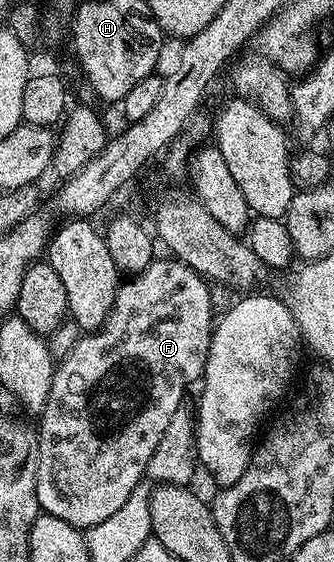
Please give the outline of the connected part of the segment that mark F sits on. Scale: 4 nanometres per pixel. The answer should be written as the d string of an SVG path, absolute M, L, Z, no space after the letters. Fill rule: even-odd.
M156 258L151 261L145 270L134 273L130 278L124 279L115 291L115 301L111 307L111 313L107 316L107 321L97 332L88 332L80 335L79 341L69 350L69 354L64 360L58 361L55 373L49 386L49 398L45 402L43 411L38 417L37 431L39 433L39 465L37 466L37 502L40 509L48 516L56 516L65 522L69 522L73 527L86 530L97 526L97 522L105 522L116 510L121 510L129 502L129 494L140 487L144 479L149 458L153 458L153 450L157 450L157 442L161 442L161 434L165 434L165 426L173 422L173 414L184 403L183 395L187 392L187 384L191 384L200 379L205 370L205 362L209 354L211 345L211 334L213 331L213 316L211 320L211 292L208 281L197 275L188 264L182 264L174 258ZM99 384L131 384L131 388L147 388L147 416L131 416L131 424L127 428L119 428L115 436L95 436L95 428L91 428L91 400L99 400L99 396L91 396L91 388L99 388Z

